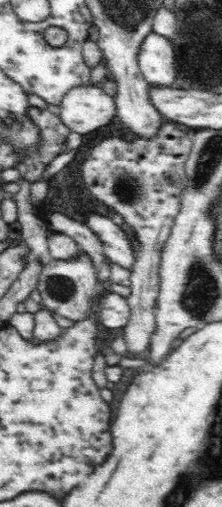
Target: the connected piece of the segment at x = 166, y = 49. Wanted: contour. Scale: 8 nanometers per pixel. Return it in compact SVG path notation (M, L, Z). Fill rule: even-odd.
M152 30L142 42L138 65L143 77L152 85L170 86L176 77L176 53L172 38Z

